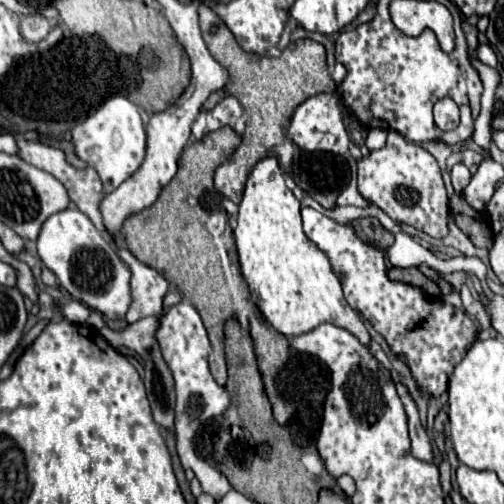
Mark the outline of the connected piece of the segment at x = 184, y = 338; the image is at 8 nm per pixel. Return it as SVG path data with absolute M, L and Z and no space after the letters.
M180 301L180 303L172 305L160 317L160 325L158 325L154 337L160 345L162 359L166 361L168 369L172 371L174 383L176 383L176 445L178 445L178 455L180 455L182 467L192 469L196 479L202 485L202 491L208 493L210 497L214 497L216 501L220 501L232 489L232 485L218 469L210 467L194 451L194 437L196 437L198 427L206 419L222 415L226 411L226 407L230 405L228 389L218 385L208 369L210 341L208 341L204 325L202 325L202 319L200 319L198 311L188 301Z

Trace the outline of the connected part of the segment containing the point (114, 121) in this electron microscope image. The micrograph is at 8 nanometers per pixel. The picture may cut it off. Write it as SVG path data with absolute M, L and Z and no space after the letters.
M112 95L88 119L72 129L72 143L76 147L76 155L98 171L100 181L104 183L104 193L112 193L144 163L146 131L142 120L147 120L152 115L154 113L148 113L140 105L134 105L124 95Z

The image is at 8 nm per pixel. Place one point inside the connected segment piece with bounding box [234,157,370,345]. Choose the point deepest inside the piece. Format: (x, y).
(291, 281)

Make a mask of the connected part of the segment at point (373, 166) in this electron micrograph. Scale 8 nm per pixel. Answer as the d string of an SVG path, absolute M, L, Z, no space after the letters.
M396 131L388 133L388 141L380 151L372 151L370 157L358 163L358 191L398 223L412 225L434 239L448 233L448 195L436 159Z

